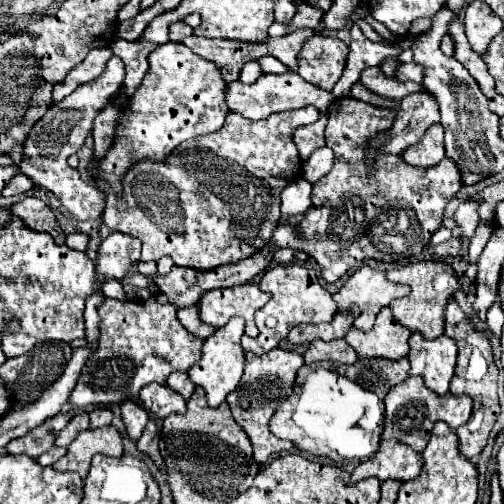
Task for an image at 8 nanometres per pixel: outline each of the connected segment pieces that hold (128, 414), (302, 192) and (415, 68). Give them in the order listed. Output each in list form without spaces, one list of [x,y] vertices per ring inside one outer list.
[[[127,400],[125,404],[121,404],[121,418],[123,418],[123,424],[125,424],[129,438],[133,442],[137,442],[141,438],[141,432],[145,430],[145,426],[149,422],[149,414],[139,404]]]
[[[303,178],[293,180],[281,192],[281,218],[279,218],[279,224],[287,222],[289,216],[303,214],[311,206],[309,194],[311,194],[311,184],[307,180],[303,180]]]
[[[410,62],[410,63],[402,63],[401,65],[404,66],[399,66],[398,69],[396,70],[395,75],[396,79],[400,82],[405,82],[405,81],[414,81],[419,84],[422,83],[423,80],[423,67],[419,66],[419,64],[415,64],[415,62]]]

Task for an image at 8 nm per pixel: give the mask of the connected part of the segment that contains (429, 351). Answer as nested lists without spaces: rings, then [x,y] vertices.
[[[411,334],[407,358],[411,362],[409,376],[423,376],[425,386],[439,396],[449,392],[457,362],[457,346],[449,336],[421,340],[421,334]]]

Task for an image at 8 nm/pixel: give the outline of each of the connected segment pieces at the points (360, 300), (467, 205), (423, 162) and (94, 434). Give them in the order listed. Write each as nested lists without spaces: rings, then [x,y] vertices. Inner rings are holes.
[[[363,266],[345,282],[345,286],[333,296],[333,300],[337,302],[339,312],[345,312],[353,306],[361,308],[361,314],[353,322],[353,328],[369,332],[373,328],[377,312],[383,306],[389,306],[393,300],[405,298],[407,294],[409,286],[393,284],[385,278],[383,272]]]
[[[463,202],[459,204],[457,212],[455,212],[455,222],[457,226],[461,228],[461,238],[465,240],[471,240],[473,238],[473,232],[479,224],[479,216],[477,216],[477,206],[473,202]]]
[[[433,124],[425,132],[425,136],[411,146],[409,150],[405,150],[403,160],[421,168],[429,168],[439,164],[445,158],[445,142],[443,142],[443,128],[441,124]]]
[[[103,426],[97,430],[85,430],[81,432],[67,448],[67,454],[59,458],[53,468],[57,472],[77,472],[81,478],[87,476],[91,458],[95,454],[105,454],[105,456],[123,456],[121,448],[121,436],[113,426]]]

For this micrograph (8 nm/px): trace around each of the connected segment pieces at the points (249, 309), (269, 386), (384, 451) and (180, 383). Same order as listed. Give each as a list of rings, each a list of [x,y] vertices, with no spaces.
[[[241,284],[233,288],[217,288],[205,292],[199,300],[199,318],[213,326],[221,328],[229,318],[241,316],[245,320],[245,334],[255,338],[259,334],[253,314],[269,302],[269,294],[261,292],[255,284]]]
[[[275,348],[275,350],[271,350],[263,356],[255,356],[251,352],[245,354],[243,378],[241,378],[237,390],[233,390],[227,396],[227,404],[233,412],[235,422],[249,436],[251,446],[253,446],[253,458],[257,458],[259,464],[263,464],[271,454],[279,454],[281,450],[293,450],[291,442],[279,440],[269,432],[269,418],[277,410],[279,402],[283,402],[287,398],[285,388],[293,386],[293,380],[295,380],[297,370],[301,366],[303,366],[303,356],[299,356],[295,352],[285,352],[285,350],[279,350],[279,348]]]
[[[382,440],[377,454],[359,464],[355,468],[355,482],[363,480],[363,478],[377,478],[381,482],[385,480],[401,480],[401,482],[409,482],[413,478],[419,476],[423,466],[423,458],[421,454],[413,452],[409,446],[399,444],[397,440]]]
[[[173,372],[169,376],[169,380],[167,380],[167,386],[173,388],[175,392],[179,392],[185,400],[189,400],[191,394],[193,394],[193,390],[195,390],[195,384],[189,380],[187,372]]]

